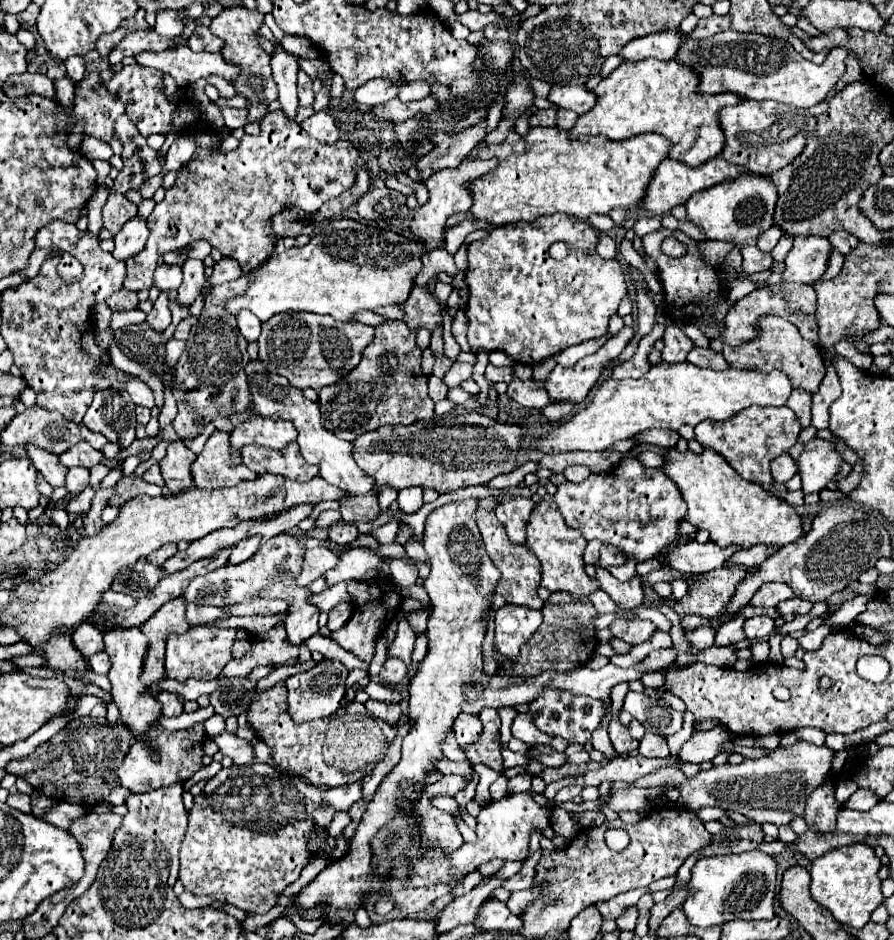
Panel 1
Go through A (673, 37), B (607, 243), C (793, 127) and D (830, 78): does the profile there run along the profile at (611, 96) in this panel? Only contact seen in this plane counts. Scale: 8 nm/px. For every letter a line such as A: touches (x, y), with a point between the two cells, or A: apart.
A: touches (649, 57)
B: apart
C: touches (720, 123)
D: touches (699, 82)

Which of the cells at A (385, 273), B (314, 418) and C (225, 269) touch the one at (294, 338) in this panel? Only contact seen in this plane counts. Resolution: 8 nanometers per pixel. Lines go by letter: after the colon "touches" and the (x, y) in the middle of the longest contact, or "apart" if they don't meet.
A: touches (310, 311)
B: touches (278, 374)
C: apart

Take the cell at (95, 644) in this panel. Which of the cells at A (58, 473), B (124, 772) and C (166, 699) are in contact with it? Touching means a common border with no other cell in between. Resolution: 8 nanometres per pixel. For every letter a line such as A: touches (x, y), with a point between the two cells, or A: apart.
A: apart
B: apart
C: apart

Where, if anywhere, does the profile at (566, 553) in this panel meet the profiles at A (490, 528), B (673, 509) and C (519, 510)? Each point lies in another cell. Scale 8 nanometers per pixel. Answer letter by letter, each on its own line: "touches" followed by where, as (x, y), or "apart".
A: touches (537, 562)
B: touches (566, 522)
C: touches (525, 525)

